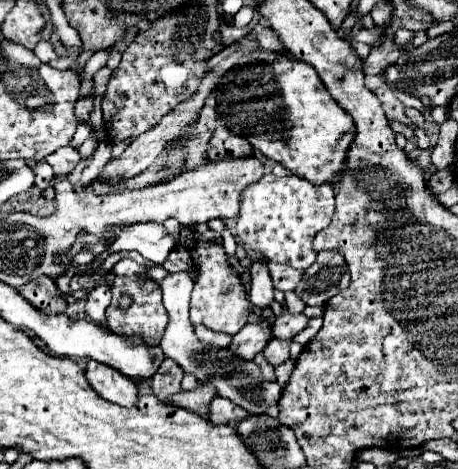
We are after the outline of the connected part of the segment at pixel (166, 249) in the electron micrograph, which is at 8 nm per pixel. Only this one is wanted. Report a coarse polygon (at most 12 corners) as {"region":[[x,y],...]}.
{"region":[[161,223],[111,227],[109,251],[165,263],[177,241]]}

